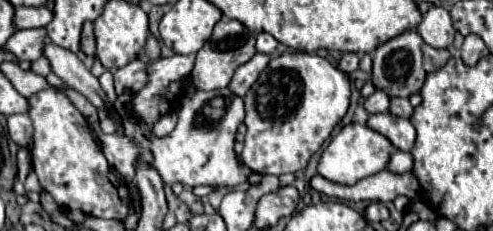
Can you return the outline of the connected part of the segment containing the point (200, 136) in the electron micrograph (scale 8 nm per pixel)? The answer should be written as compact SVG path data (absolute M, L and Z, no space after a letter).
M215 89L215 91L195 91L193 95L185 95L177 107L177 125L175 129L167 135L167 137L155 137L139 119L129 117L123 121L125 127L125 135L127 137L135 137L141 145L147 145L147 149L151 149L153 155L153 167L155 171L161 175L163 183L173 185L173 183L181 183L185 187L195 187L195 185L211 185L215 189L219 187L237 187L241 183L247 181L249 177L249 169L243 167L239 163L239 157L233 149L235 143L235 131L239 127L239 123L245 117L245 109L243 109L243 99L237 97L235 93L231 93L229 89Z

